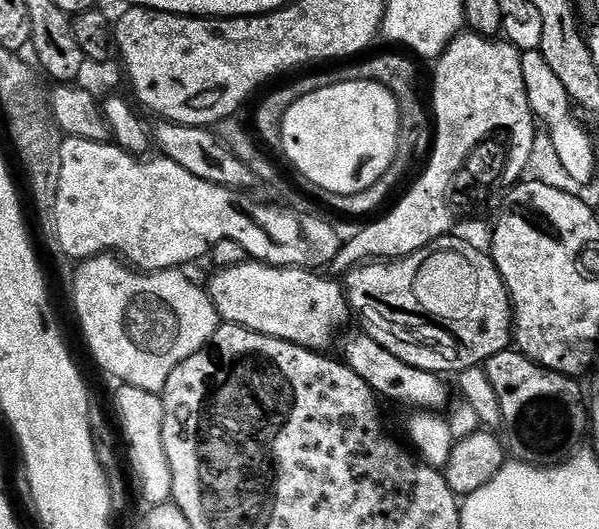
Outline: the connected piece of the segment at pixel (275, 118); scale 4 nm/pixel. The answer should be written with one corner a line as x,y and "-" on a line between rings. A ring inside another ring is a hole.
401,51
398,52
382,52
379,56
367,55
365,58
362,58
367,58
367,60
359,59
357,62
346,62
343,63
346,64
343,68
330,68
327,72
306,72
303,76
298,76
295,80
290,80
287,84
282,84
279,88
272,89
254,108
253,131
257,133
259,137
277,137
280,132
282,115
286,107
292,102
296,102
296,98
300,98
304,94
308,94
320,86
335,84
337,80
375,80
385,86
385,88
396,98
400,113
400,128
404,133
405,139
406,136
410,140
422,140
425,136
427,139
428,108
424,103
423,97
422,100
418,97
418,72
414,69
413,64
415,61
411,59
409,55
403,54
-
401,54
407,57
401,56
-
358,62
359,64
354,64

